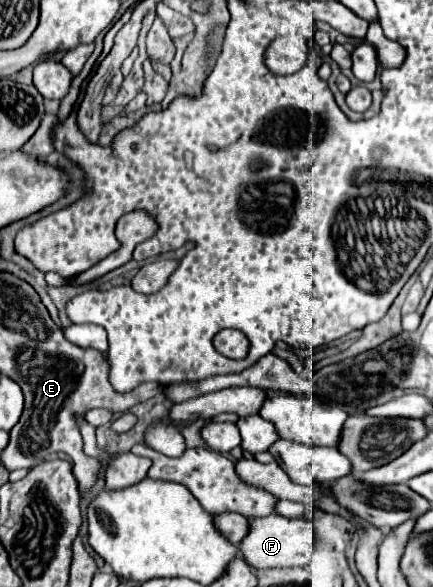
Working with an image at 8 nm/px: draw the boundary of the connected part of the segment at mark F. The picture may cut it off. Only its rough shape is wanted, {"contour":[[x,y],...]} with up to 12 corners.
{"contour":[[251,520],[241,542],[255,570],[307,566],[313,522]]}

